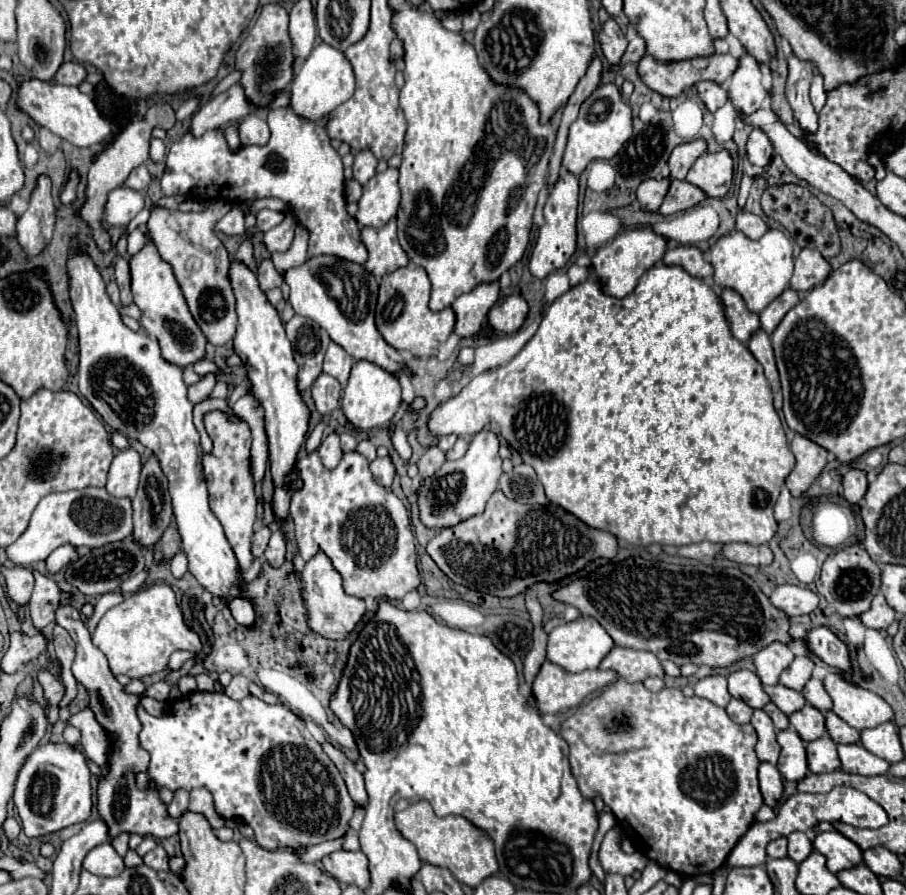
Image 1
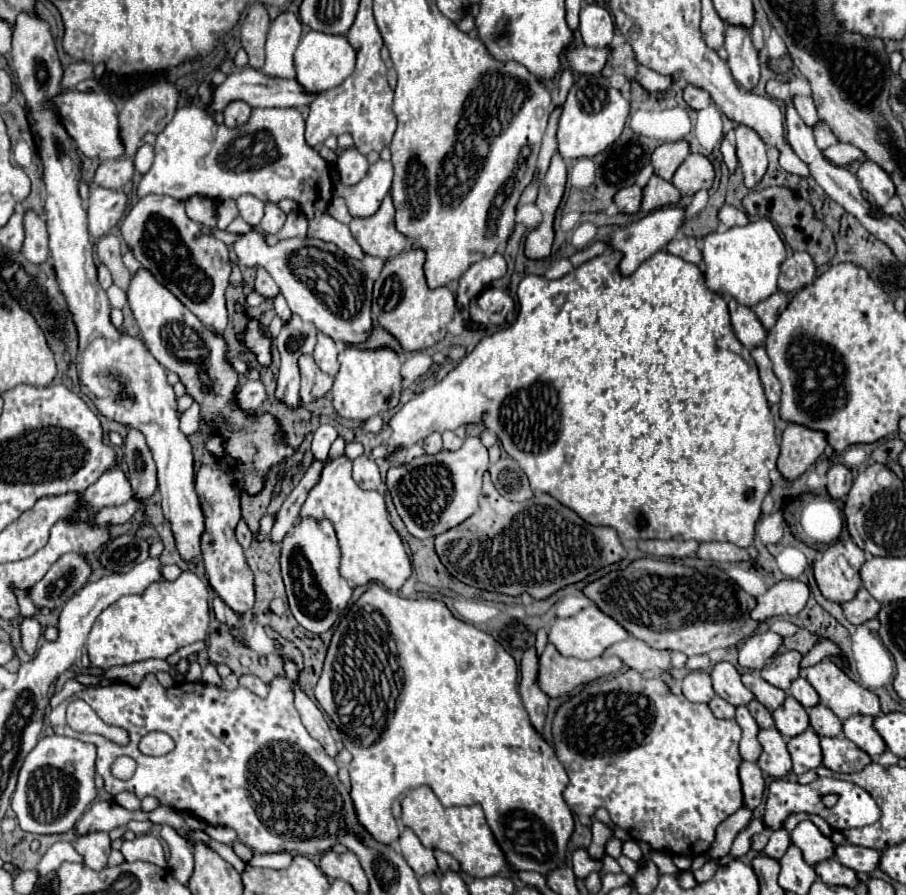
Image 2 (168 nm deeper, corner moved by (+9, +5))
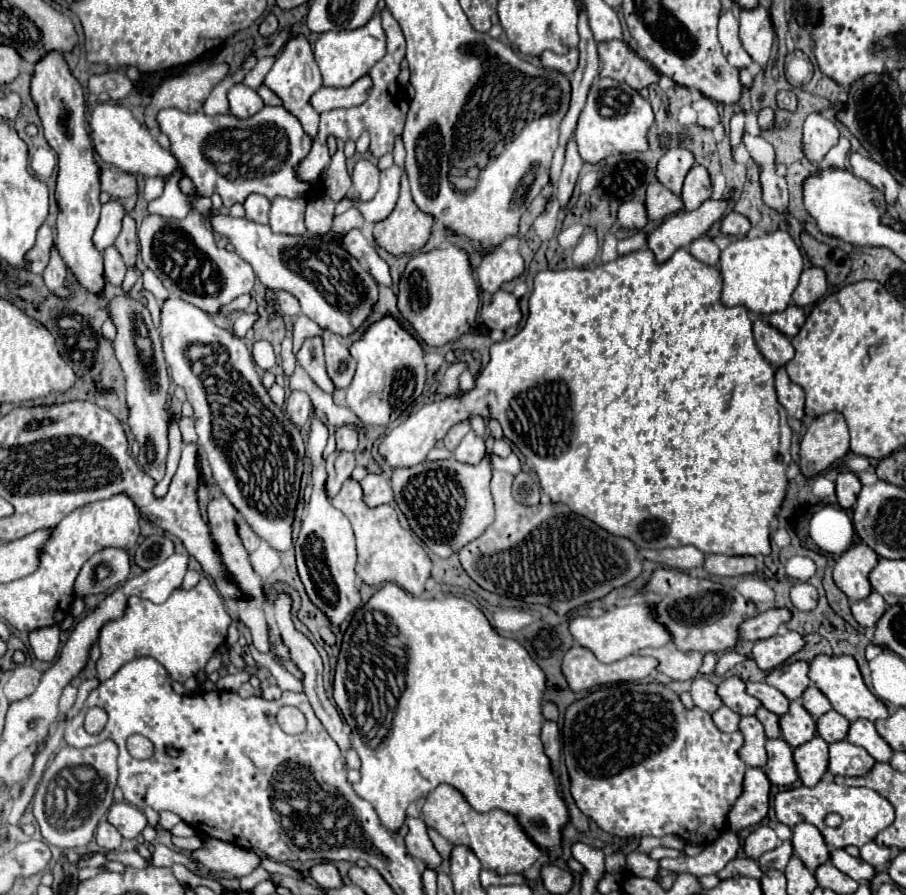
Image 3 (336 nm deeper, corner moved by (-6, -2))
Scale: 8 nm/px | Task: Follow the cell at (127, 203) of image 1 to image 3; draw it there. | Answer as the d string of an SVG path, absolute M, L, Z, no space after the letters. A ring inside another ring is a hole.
M108 201L108 203L102 205L102 215L100 215L98 227L94 231L94 245L100 251L114 245L114 241L116 241L116 237L120 233L124 215L126 215L126 209L118 201Z

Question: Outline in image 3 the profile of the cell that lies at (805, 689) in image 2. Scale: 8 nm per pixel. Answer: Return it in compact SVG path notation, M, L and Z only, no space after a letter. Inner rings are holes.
M810 685L810 687L804 691L802 703L804 703L806 711L808 711L814 719L818 719L820 715L824 715L824 713L828 713L828 711L832 709L830 701L826 699L826 695L824 695L816 685Z

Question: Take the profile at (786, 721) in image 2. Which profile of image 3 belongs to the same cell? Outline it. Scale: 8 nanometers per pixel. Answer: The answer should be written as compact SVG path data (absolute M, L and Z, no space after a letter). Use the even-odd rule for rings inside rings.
M792 701L790 703L790 711L780 717L780 727L782 727L782 737L792 747L802 745L816 735L816 721L804 709L802 701Z

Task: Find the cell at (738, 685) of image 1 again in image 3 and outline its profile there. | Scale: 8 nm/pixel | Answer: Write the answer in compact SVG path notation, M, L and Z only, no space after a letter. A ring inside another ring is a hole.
M736 675L718 685L718 695L722 697L724 705L728 705L738 715L754 715L760 707L760 701L746 693L746 683Z

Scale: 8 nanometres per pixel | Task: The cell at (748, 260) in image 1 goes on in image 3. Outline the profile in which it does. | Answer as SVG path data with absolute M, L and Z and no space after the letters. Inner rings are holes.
M778 229L764 237L734 239L720 255L720 275L724 281L722 303L728 307L742 305L754 313L778 313L790 303L790 297L798 285L804 269L802 253L792 237Z

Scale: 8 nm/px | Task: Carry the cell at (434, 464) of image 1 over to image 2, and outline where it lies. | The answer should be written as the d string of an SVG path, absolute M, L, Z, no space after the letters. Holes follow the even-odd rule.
M433 432L433 434L429 434L427 438L425 438L425 442L423 442L423 446L425 446L425 452L427 454L437 454L437 452L441 452L441 434L439 432Z

